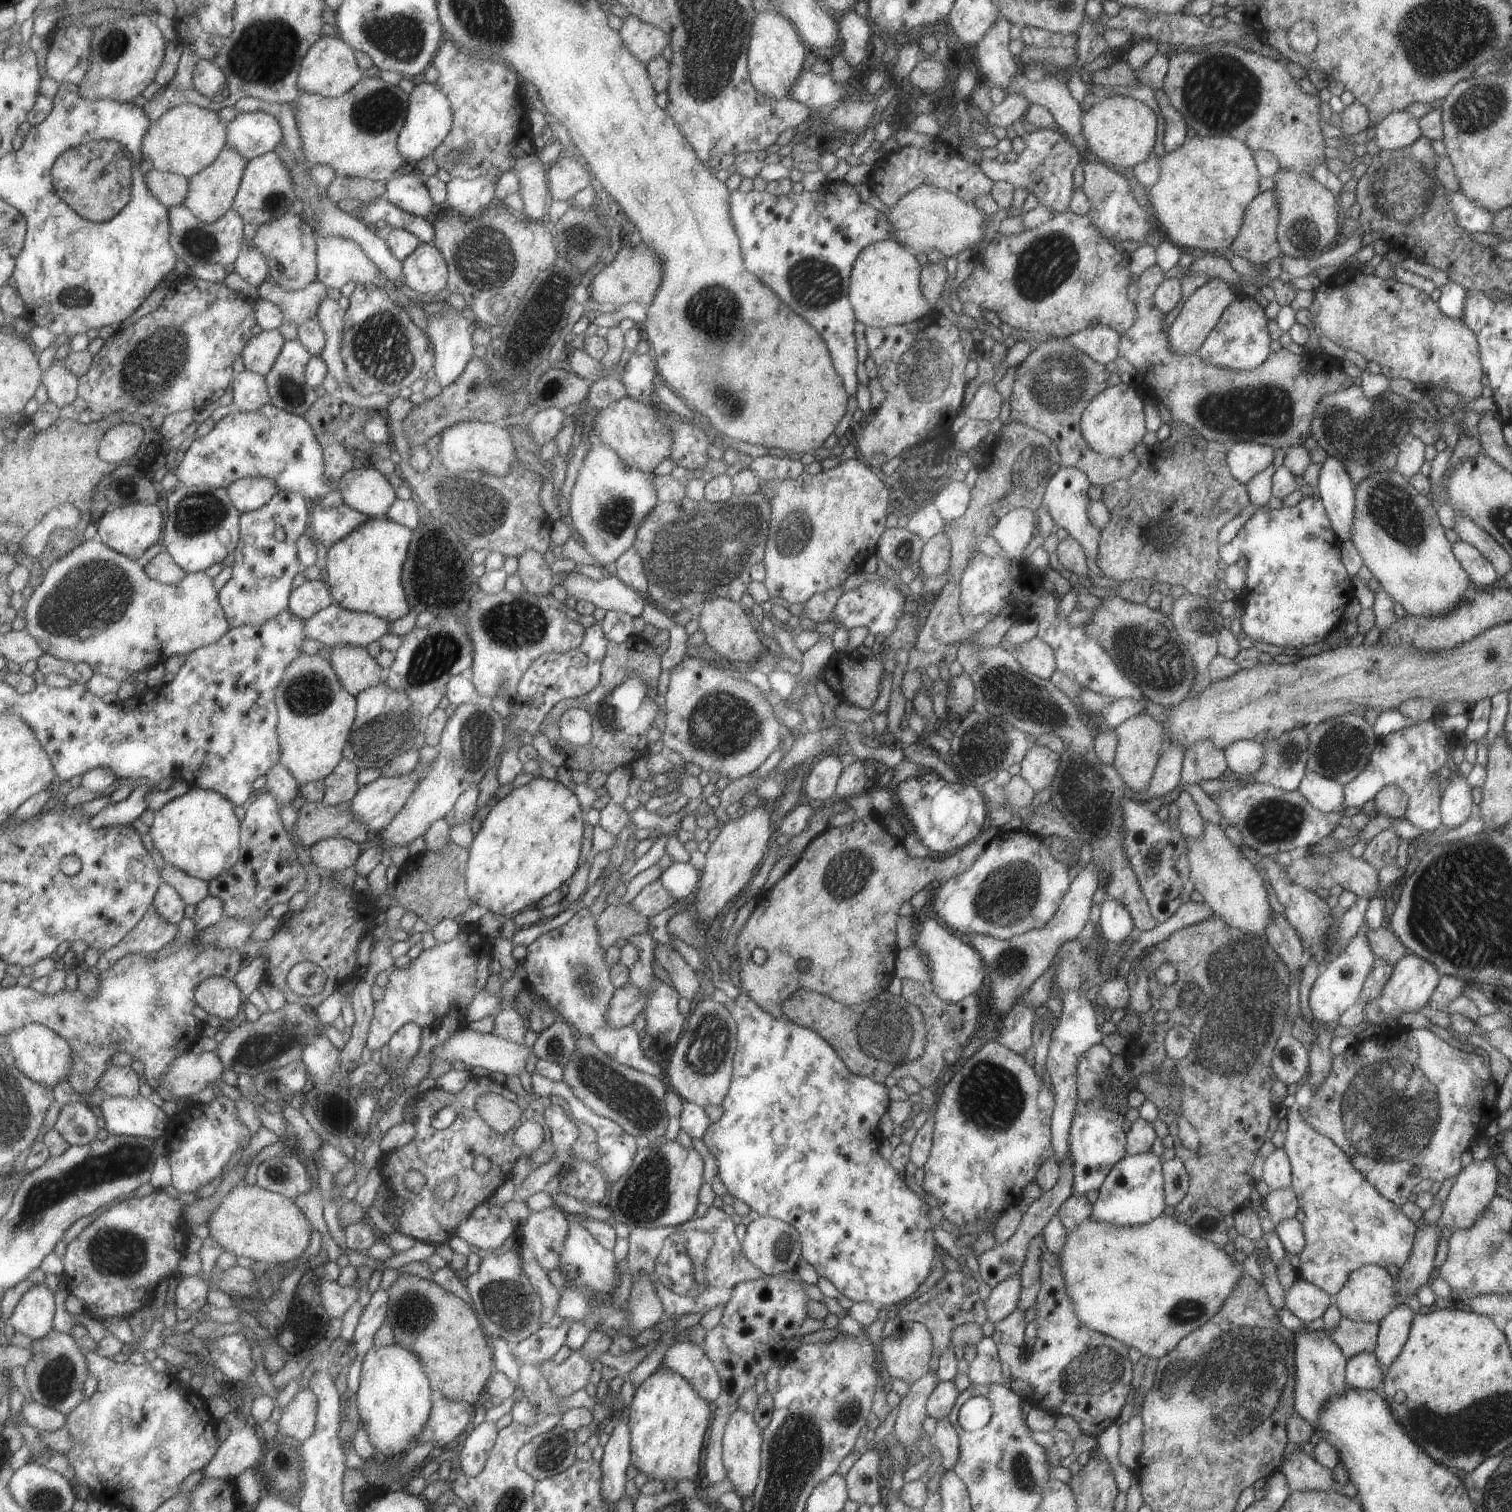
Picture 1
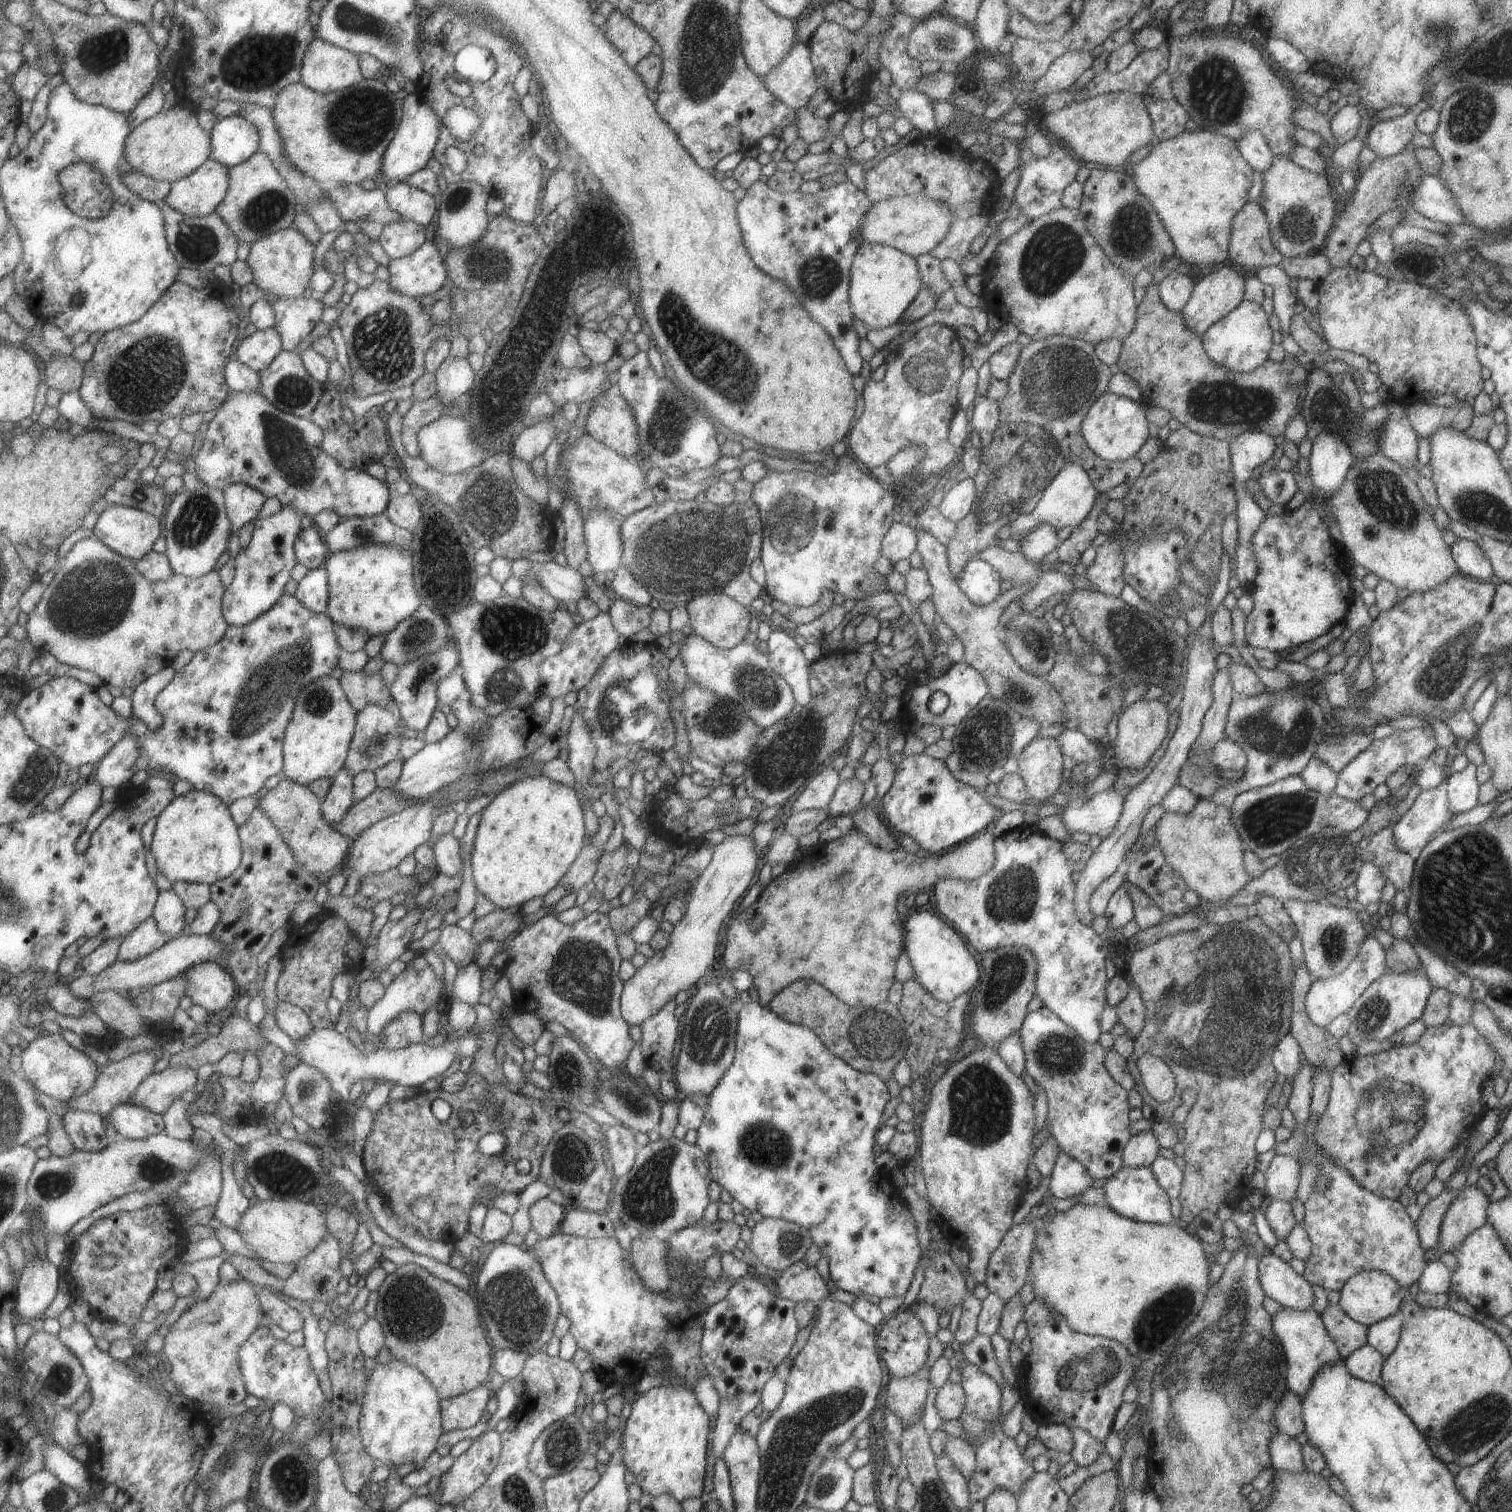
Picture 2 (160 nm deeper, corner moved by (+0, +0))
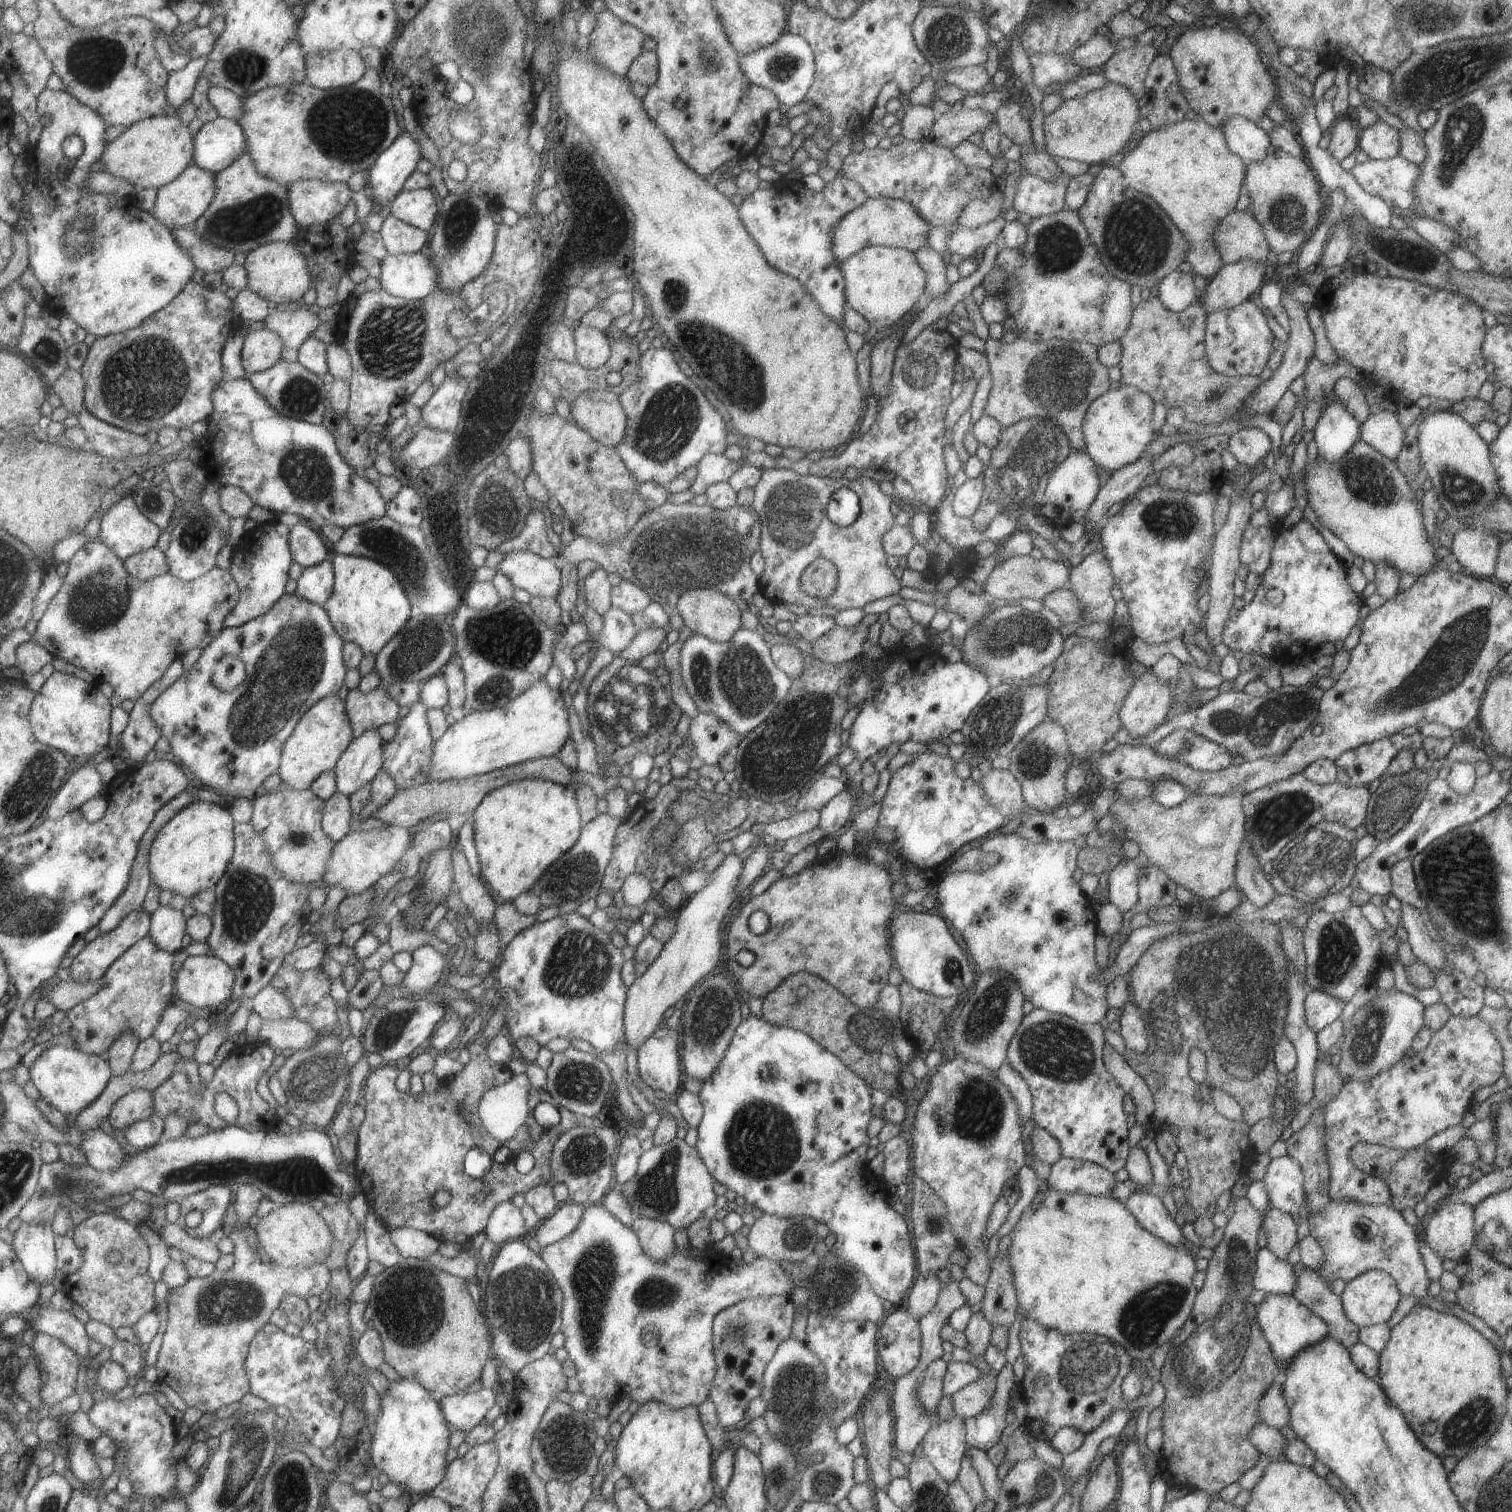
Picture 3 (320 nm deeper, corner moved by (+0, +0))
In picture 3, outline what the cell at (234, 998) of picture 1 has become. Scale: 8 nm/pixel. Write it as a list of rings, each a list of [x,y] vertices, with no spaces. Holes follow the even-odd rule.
[[[187,956],[176,974],[177,999],[191,1009],[216,1009],[221,1002],[228,1001],[236,983],[236,974],[230,964],[219,956]]]

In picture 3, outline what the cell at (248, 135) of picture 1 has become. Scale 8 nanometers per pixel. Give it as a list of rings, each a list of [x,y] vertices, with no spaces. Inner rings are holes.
[[[227,117],[206,122],[194,137],[194,164],[215,175],[247,152],[244,128]]]

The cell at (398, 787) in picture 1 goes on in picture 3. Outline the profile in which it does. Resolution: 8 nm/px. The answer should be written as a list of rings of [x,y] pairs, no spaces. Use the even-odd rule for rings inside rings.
[[[543,677],[507,706],[465,714],[453,723],[443,738],[435,743],[434,764],[429,769],[428,777],[430,782],[468,779],[527,761],[552,757],[569,738],[570,719],[565,698],[561,690],[551,688]]]

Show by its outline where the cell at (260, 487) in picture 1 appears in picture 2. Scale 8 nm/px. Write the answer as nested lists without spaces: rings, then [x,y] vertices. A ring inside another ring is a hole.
[[[235,483],[227,486],[224,490],[226,498],[229,518],[233,523],[234,533],[230,542],[229,550],[237,555],[241,548],[241,540],[239,540],[239,530],[254,522],[259,514],[259,510],[263,508],[267,496],[260,490],[253,488],[245,483]]]

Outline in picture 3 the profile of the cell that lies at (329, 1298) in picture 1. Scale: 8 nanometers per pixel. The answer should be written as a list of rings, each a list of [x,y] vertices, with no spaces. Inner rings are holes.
[[[243,1227],[232,1229],[229,1238],[234,1244],[236,1263],[228,1271],[216,1270],[207,1277],[191,1277],[183,1286],[174,1288],[168,1298],[166,1313],[167,1327],[163,1334],[161,1349],[155,1366],[157,1381],[171,1386],[189,1407],[204,1413],[217,1412],[223,1406],[240,1402],[250,1392],[250,1375],[246,1360],[250,1346],[257,1333],[270,1323],[274,1310],[278,1309],[283,1297],[299,1295],[305,1298],[319,1296],[330,1288],[331,1269],[327,1264],[310,1267],[282,1267],[277,1263],[265,1263],[257,1255],[258,1249],[251,1247],[249,1236]]]

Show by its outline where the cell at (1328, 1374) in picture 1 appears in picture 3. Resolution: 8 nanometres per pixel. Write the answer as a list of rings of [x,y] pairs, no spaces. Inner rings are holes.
[[[1264,1294],[1263,1300],[1253,1305],[1255,1320],[1261,1329],[1265,1340],[1271,1347],[1278,1364],[1286,1365],[1286,1362],[1304,1346],[1319,1342],[1328,1334],[1327,1324],[1319,1316],[1313,1314],[1306,1306],[1299,1304],[1291,1294]]]

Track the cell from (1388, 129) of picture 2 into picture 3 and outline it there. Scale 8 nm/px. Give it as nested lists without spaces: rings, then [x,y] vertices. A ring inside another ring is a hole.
[[[1379,120],[1359,130],[1358,150],[1363,150],[1369,159],[1387,160],[1398,154],[1398,132]]]

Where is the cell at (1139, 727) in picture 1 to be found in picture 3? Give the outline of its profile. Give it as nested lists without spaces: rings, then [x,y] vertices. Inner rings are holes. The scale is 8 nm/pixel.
[[[1147,667],[1134,679],[1118,717],[1134,737],[1140,737],[1167,720],[1171,701],[1170,686],[1157,678],[1152,667]]]

